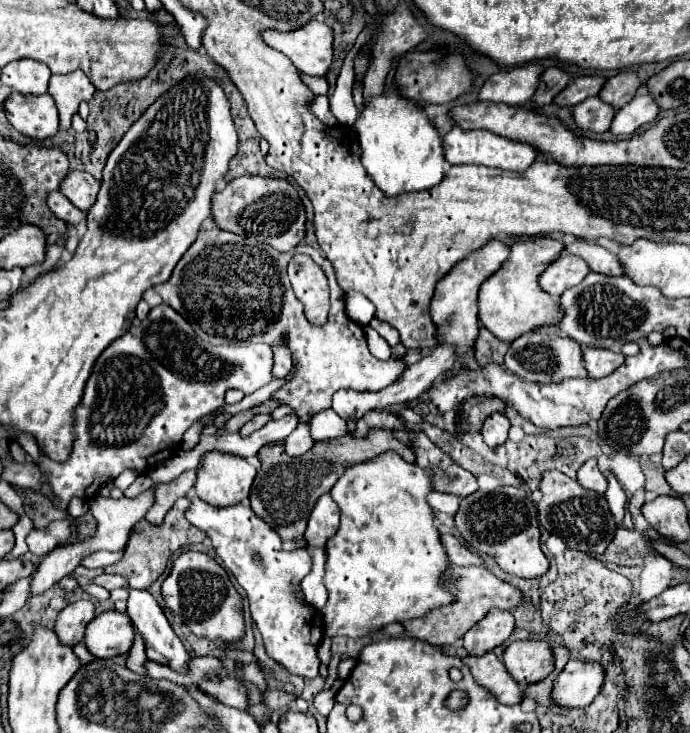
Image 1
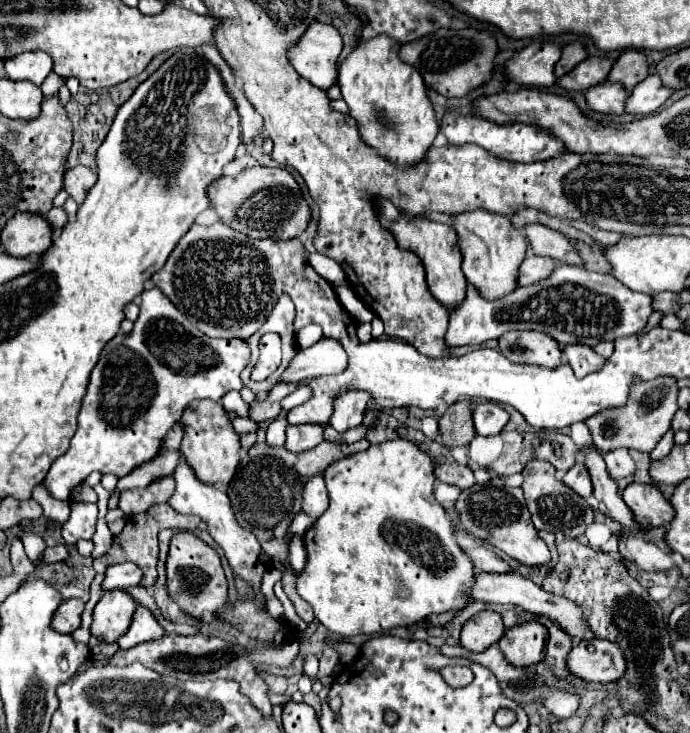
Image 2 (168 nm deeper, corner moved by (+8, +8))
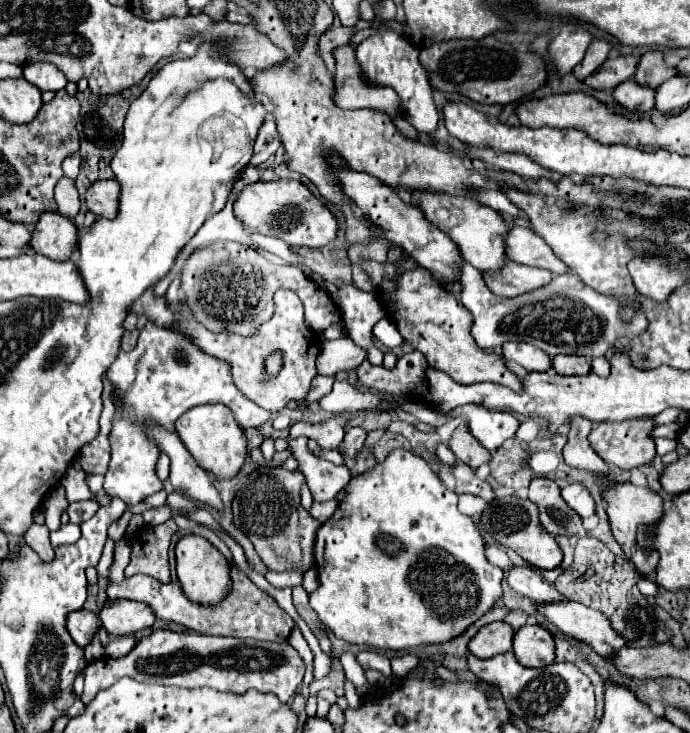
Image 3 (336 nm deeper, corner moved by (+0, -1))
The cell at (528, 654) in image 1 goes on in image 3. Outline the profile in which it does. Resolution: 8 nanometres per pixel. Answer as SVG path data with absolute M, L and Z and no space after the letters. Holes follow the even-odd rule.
M526 623L514 635L514 655L526 667L546 667L554 663L554 639L540 625Z

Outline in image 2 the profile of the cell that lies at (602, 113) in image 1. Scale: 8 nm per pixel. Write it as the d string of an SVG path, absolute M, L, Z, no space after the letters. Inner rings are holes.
M614 82L596 84L584 92L588 106L598 114L622 114L626 96L628 92Z

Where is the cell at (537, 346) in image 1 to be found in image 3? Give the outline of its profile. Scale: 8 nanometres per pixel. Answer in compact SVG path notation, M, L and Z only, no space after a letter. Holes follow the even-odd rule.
M504 343L502 353L504 353L506 361L518 363L528 373L550 369L550 357L544 355L544 351L528 345L528 343Z

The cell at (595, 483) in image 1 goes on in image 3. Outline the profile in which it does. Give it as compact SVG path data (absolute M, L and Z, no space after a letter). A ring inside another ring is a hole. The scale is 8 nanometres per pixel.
M580 483L568 485L562 489L562 499L580 515L590 517L594 513L594 499L590 497L588 489L584 489Z

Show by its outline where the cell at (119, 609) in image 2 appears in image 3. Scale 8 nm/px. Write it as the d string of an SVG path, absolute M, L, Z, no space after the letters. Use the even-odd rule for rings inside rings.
M118 599L106 601L104 609L100 611L100 619L108 633L122 637L150 629L154 623L154 611L144 603Z

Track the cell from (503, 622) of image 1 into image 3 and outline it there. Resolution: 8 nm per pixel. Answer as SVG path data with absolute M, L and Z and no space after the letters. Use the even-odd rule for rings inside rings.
M496 621L484 625L468 643L468 649L472 655L480 659L490 659L494 655L512 651L512 637L514 637L514 629L504 621Z

